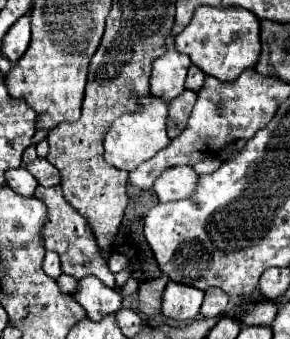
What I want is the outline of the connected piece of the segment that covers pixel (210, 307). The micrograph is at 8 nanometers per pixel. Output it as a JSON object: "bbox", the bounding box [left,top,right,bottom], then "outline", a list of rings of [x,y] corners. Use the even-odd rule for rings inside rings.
{"bbox":[200,288,230,316],"outline":[[[208,288],[200,314],[202,316],[220,316],[228,308],[230,308],[230,296],[226,296],[226,292],[222,292],[220,288]]]}

